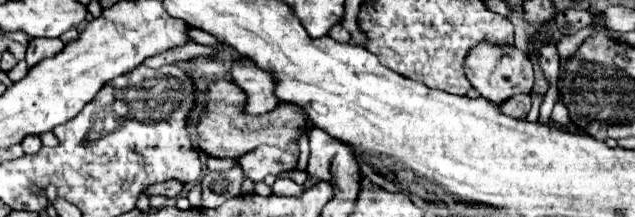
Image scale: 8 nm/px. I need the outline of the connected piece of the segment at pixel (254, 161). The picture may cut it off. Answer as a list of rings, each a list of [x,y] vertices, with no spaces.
[[[296,144],[286,150],[274,146],[254,148],[254,152],[246,152],[246,156],[242,156],[238,162],[246,178],[250,178],[252,182],[262,182],[268,174],[278,176],[284,170],[294,170],[298,162],[298,148]]]

